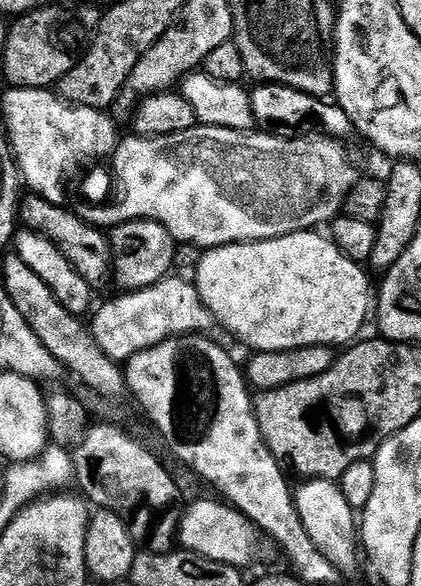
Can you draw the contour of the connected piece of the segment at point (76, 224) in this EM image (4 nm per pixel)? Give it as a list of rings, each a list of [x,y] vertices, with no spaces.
[[[29,194],[19,205],[19,220],[26,229],[41,233],[56,243],[78,274],[86,279],[86,282],[92,286],[110,283],[113,262],[110,237],[94,224],[88,224],[87,221],[81,219],[76,211],[68,212],[67,209],[68,207],[53,204],[41,196]]]

